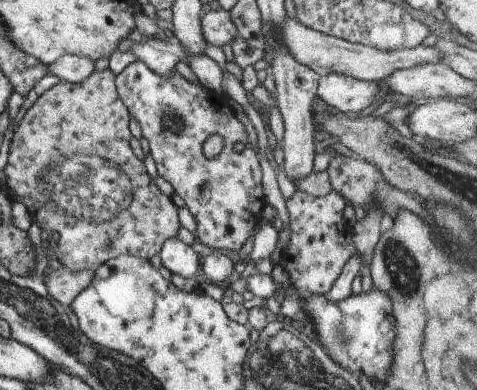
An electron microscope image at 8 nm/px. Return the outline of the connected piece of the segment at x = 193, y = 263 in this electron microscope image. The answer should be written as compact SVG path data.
M167 239L160 248L161 264L172 274L184 279L199 279L195 276L202 261L203 251L198 247L185 245L178 239Z

